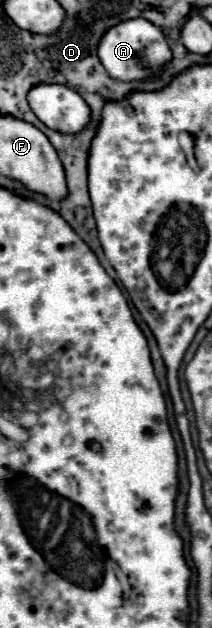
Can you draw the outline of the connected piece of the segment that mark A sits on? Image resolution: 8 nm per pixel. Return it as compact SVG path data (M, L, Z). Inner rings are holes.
M136 17L110 27L102 35L98 43L98 57L104 69L108 69L112 77L120 81L142 81L142 79L154 77L162 69L162 65L172 59L172 51L160 27L146 21L144 17Z

